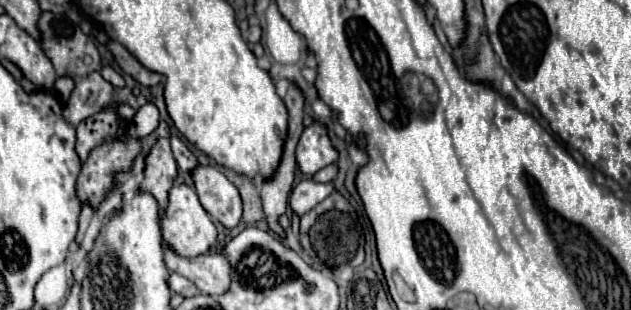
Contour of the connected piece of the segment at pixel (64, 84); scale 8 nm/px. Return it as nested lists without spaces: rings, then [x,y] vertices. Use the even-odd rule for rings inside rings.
[[[58,77],[58,79],[56,79],[56,85],[54,85],[54,95],[56,95],[60,101],[66,101],[68,95],[72,93],[72,87],[74,87],[74,79]]]

